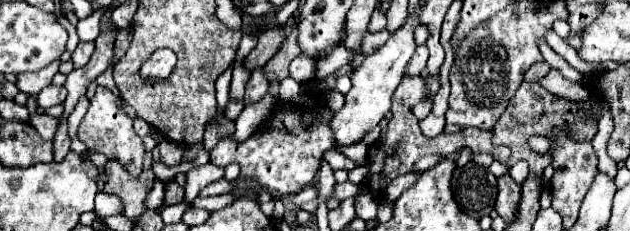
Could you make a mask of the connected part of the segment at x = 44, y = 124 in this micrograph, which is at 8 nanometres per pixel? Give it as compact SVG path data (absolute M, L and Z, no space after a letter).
M29 102L27 108L29 108L30 112L29 124L39 132L39 135L44 140L51 141L55 136L58 119L48 114L38 114L35 112L37 110L37 104L35 102Z

